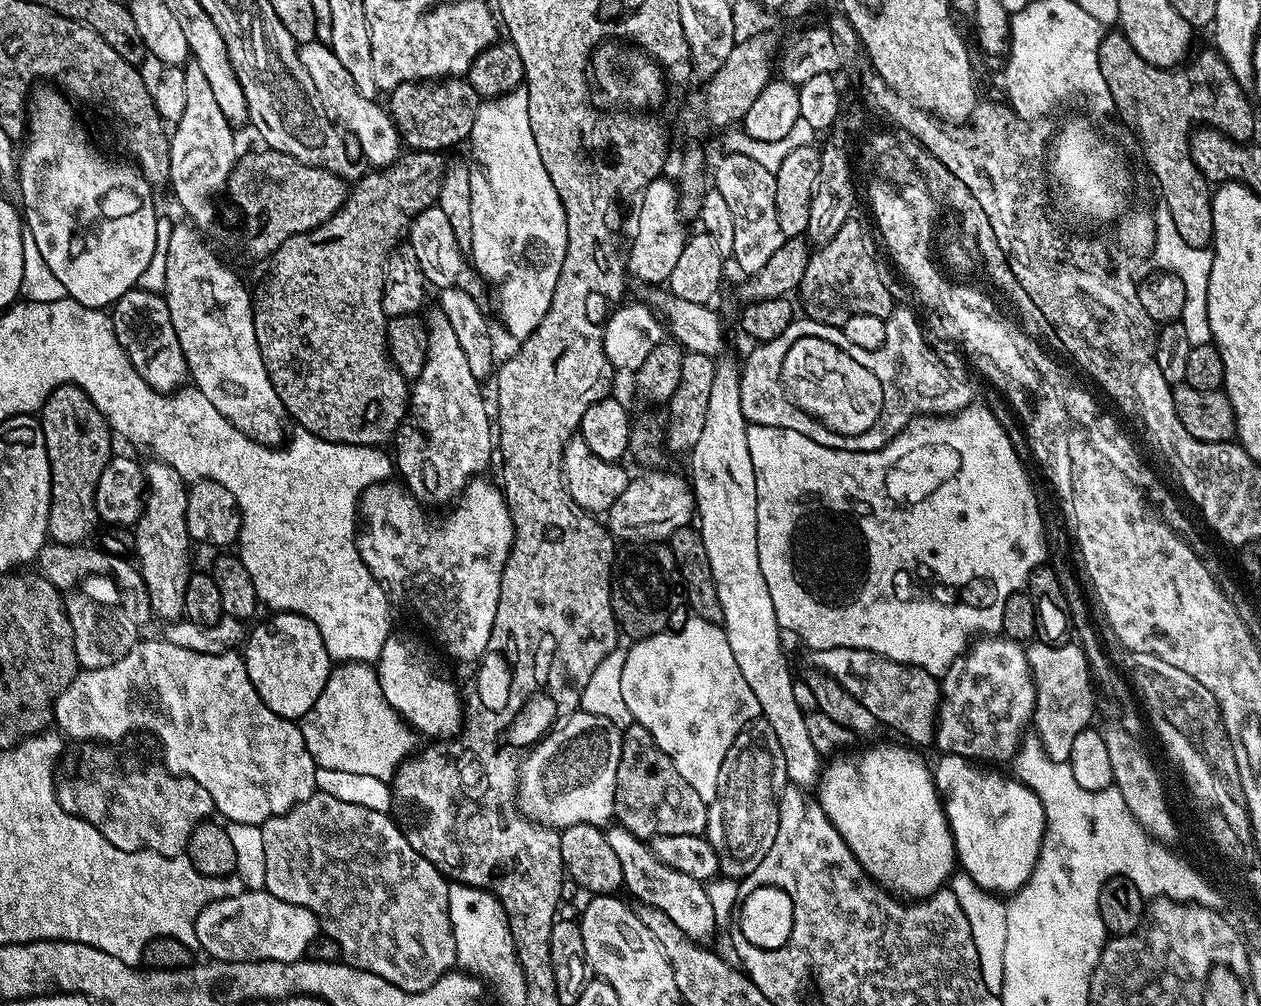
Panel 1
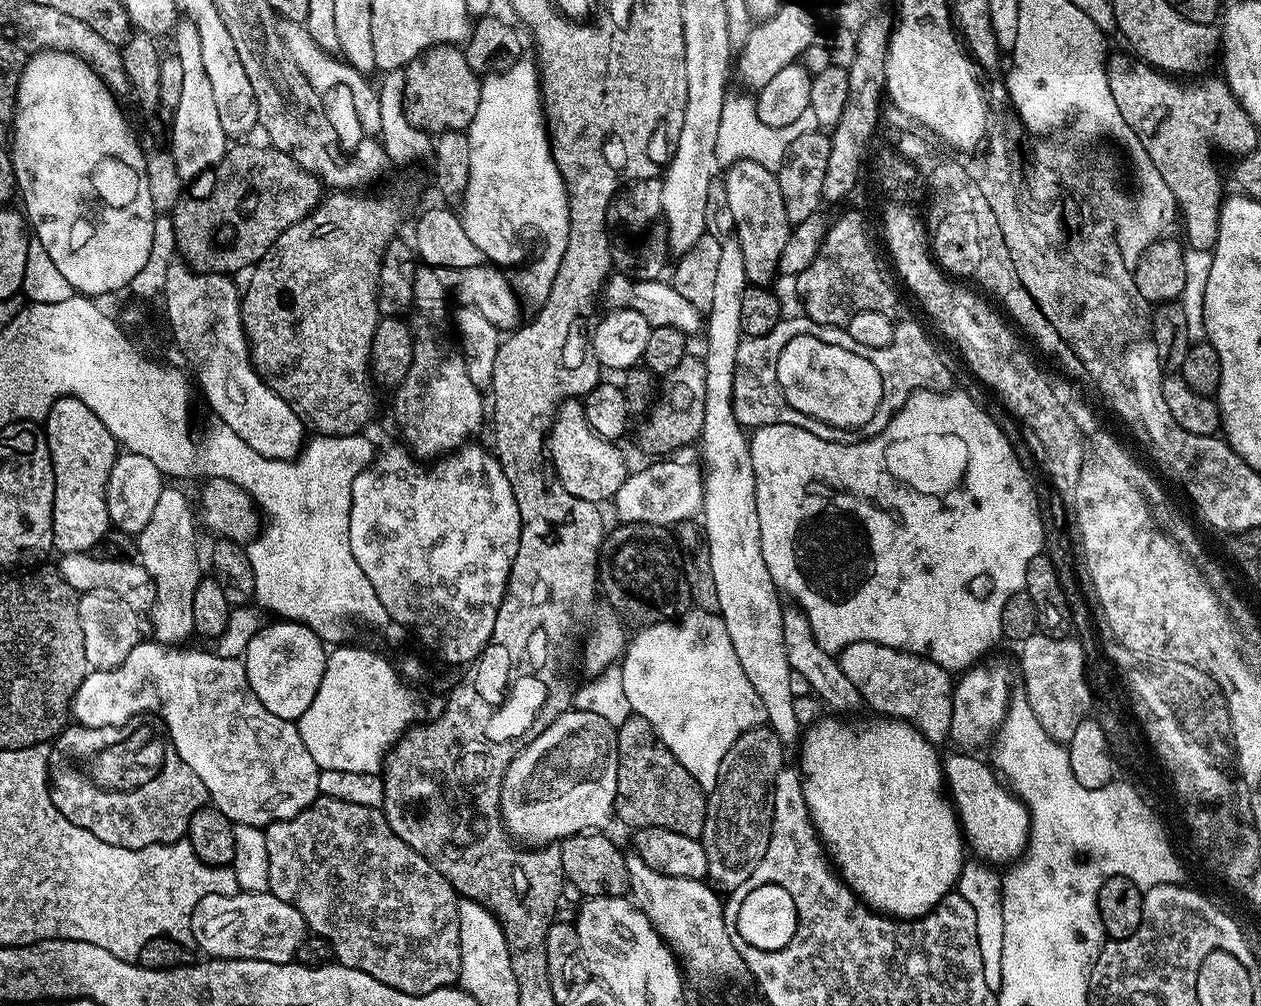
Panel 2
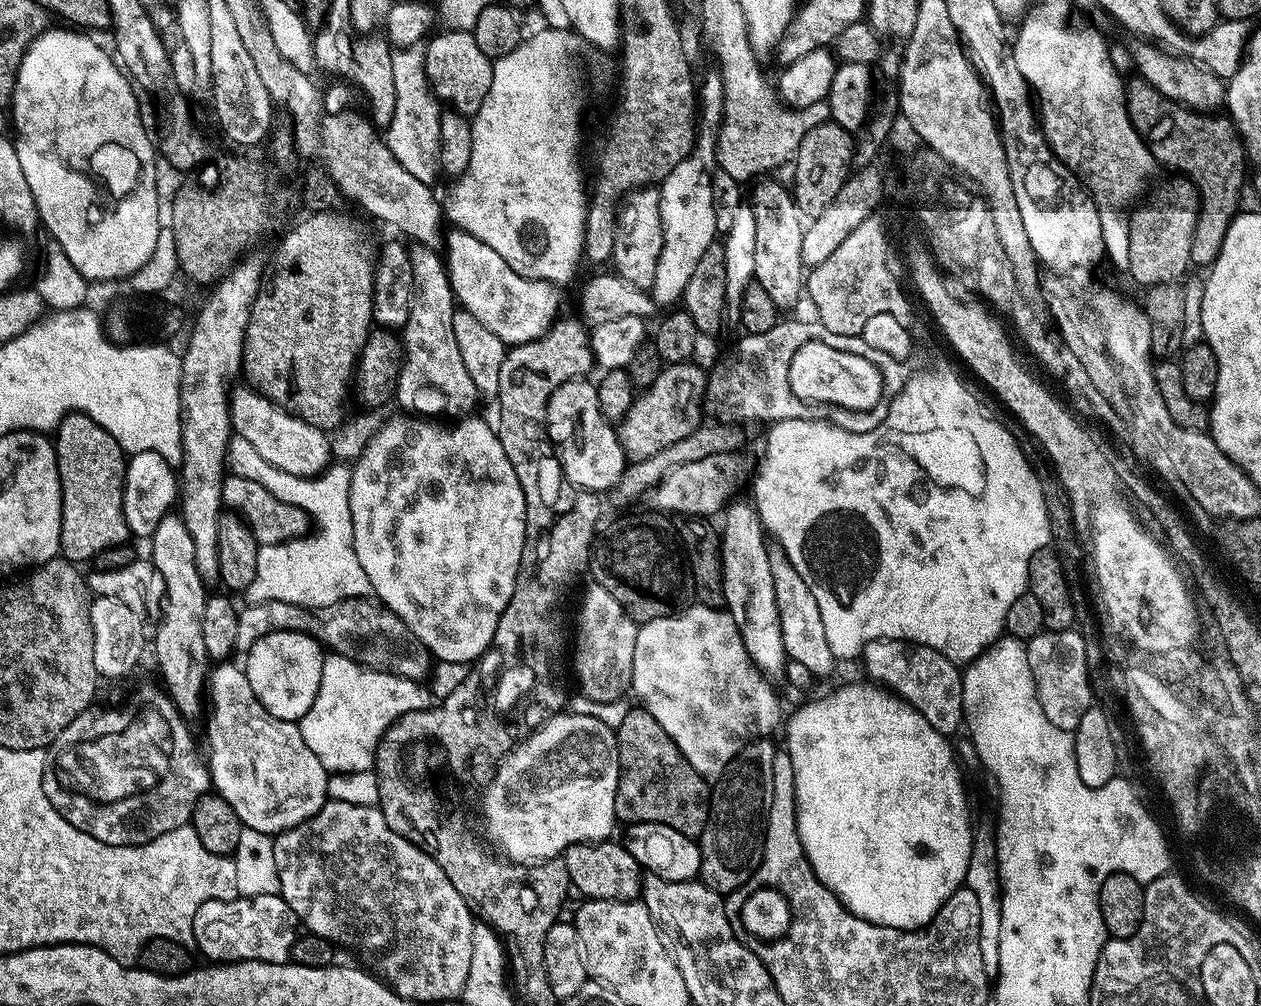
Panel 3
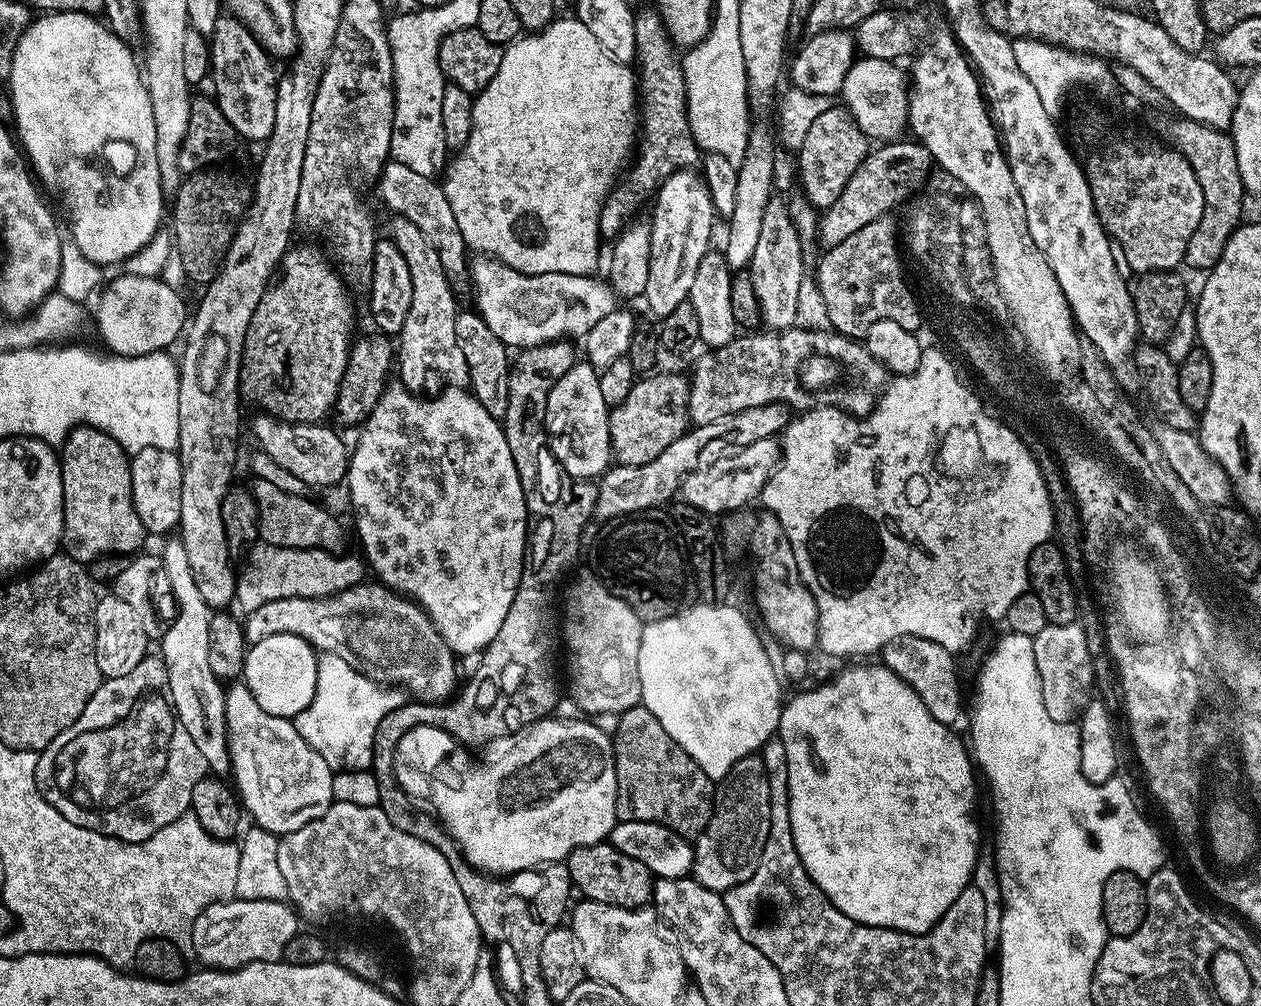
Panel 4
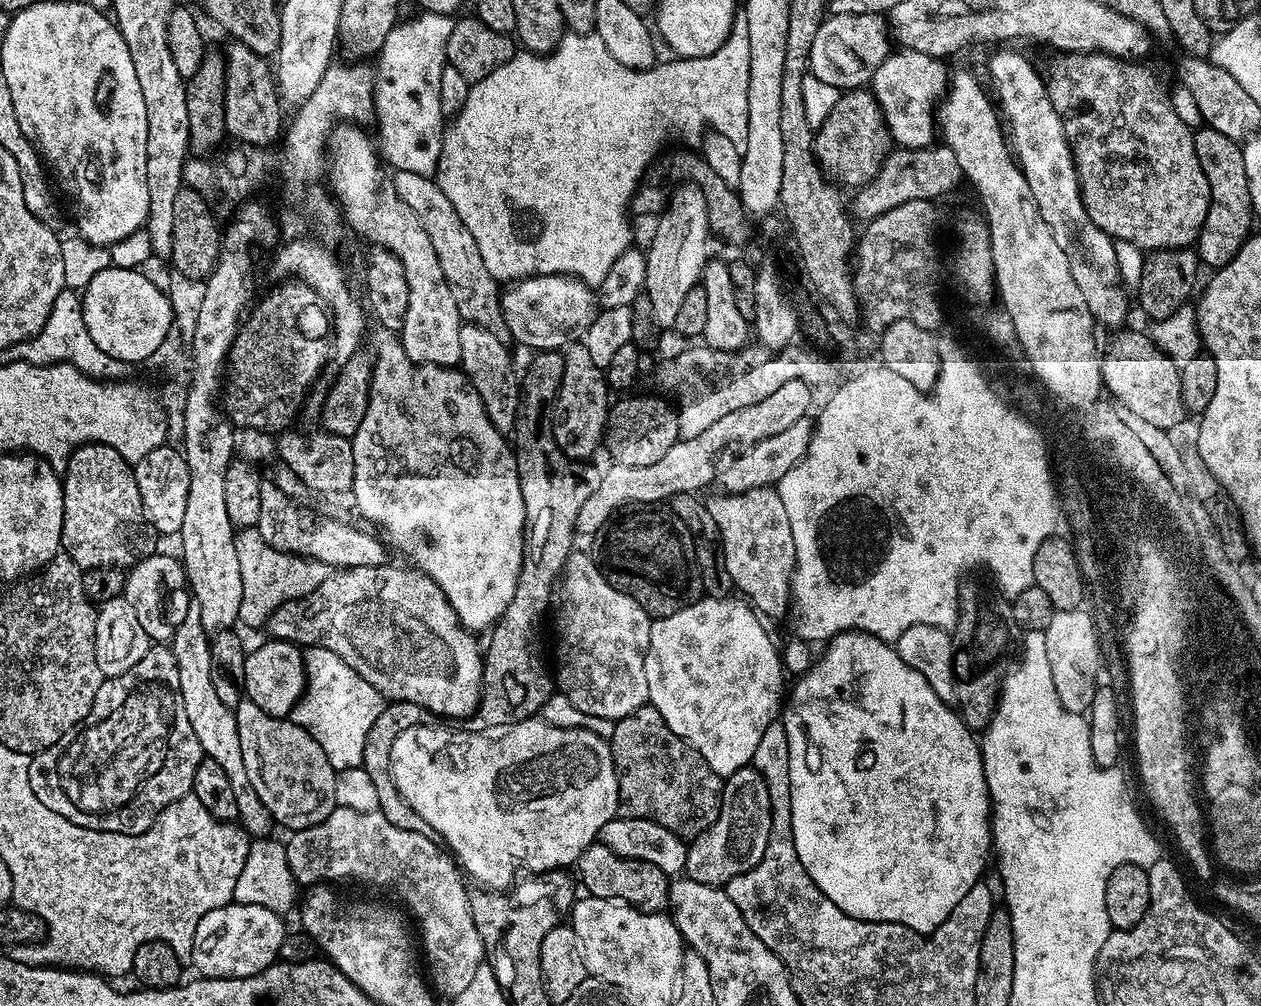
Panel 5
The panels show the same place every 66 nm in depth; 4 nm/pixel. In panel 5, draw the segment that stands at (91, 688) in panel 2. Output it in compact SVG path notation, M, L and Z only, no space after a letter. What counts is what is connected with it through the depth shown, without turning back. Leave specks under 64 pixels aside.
M244 698L234 709L238 736L242 742L243 762L246 766L246 774L258 794L258 798L266 806L269 817L280 824L285 824L288 830L309 828L318 822L322 822L332 813L337 805L335 800L335 778L337 771L330 766L322 746L314 742L312 734L293 724L291 719L271 716L266 714L254 702Z

